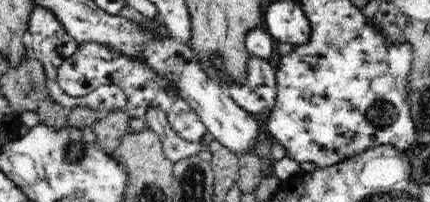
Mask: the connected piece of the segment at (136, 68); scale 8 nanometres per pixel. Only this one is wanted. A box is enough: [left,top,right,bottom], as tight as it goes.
[57,43,209,144]

